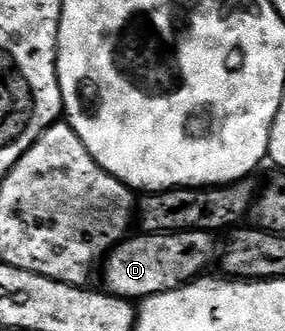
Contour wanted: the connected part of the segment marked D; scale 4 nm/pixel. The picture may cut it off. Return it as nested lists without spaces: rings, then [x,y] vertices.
[[[176,231],[170,235],[137,233],[137,236],[135,235],[126,238],[124,243],[120,243],[113,248],[103,263],[103,268],[105,267],[104,290],[108,294],[117,295],[120,299],[140,301],[164,291],[179,289],[186,283],[192,283],[194,279],[204,276],[208,272],[205,270],[212,263],[216,264],[219,259],[219,247],[217,251],[218,236],[211,231]]]

